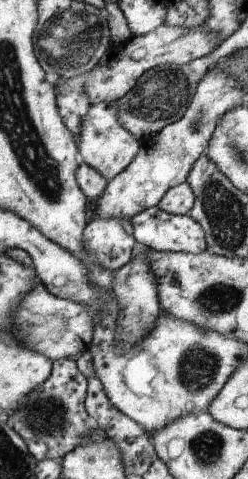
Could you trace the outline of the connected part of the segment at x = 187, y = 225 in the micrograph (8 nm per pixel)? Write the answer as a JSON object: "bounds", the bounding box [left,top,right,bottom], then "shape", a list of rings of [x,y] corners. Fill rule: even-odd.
{"bounds":[132,205,208,254],"shape":[[[159,205],[132,218],[134,235],[144,248],[157,251],[177,251],[199,254],[208,250],[206,232],[200,221],[189,215],[174,215],[159,208]]]}

